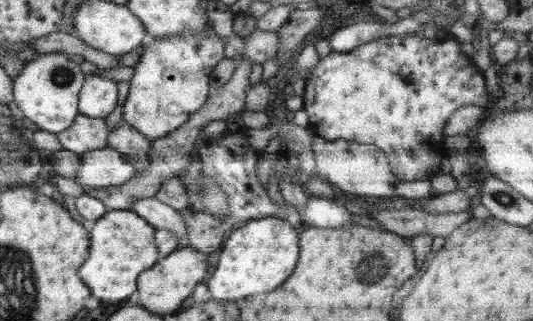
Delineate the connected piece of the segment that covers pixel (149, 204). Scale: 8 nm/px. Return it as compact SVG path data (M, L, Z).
M155 197L139 199L131 210L146 219L156 229L167 229L174 233L178 239L179 248L189 246L187 226L185 226L185 220L181 218L179 210L161 203Z

